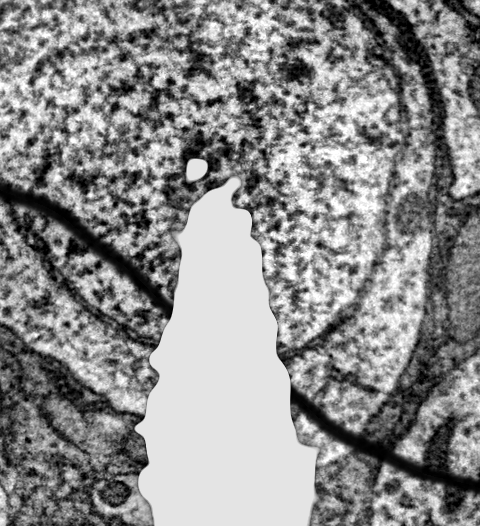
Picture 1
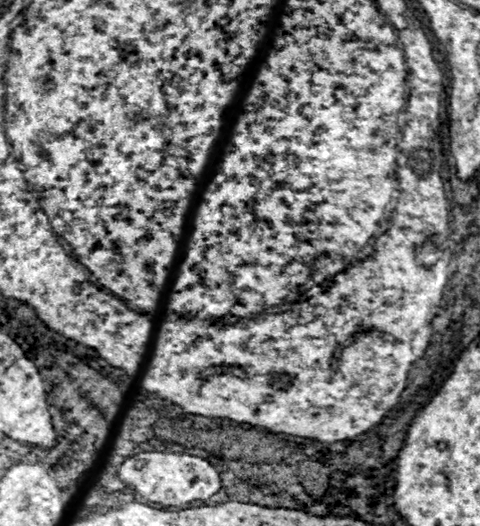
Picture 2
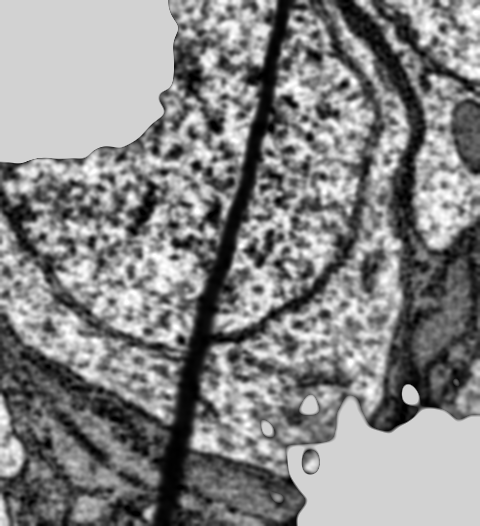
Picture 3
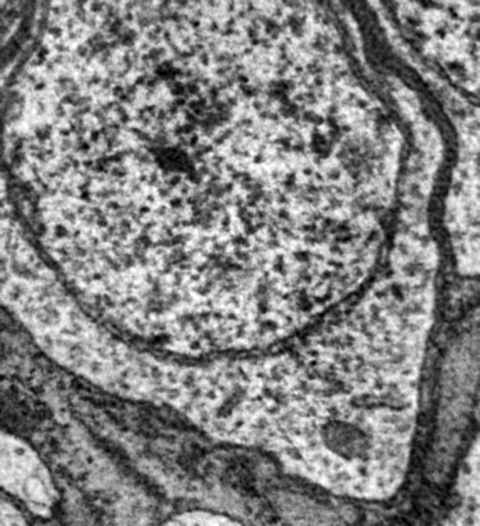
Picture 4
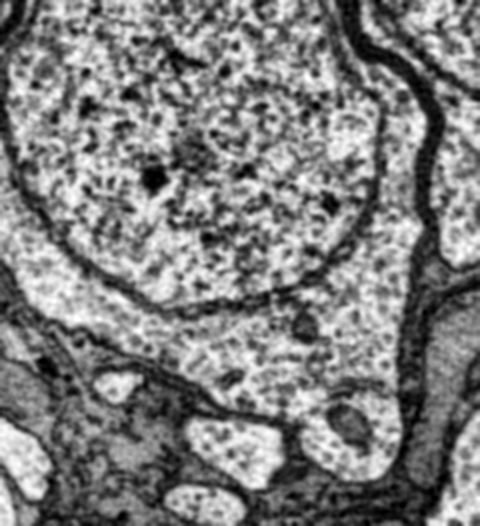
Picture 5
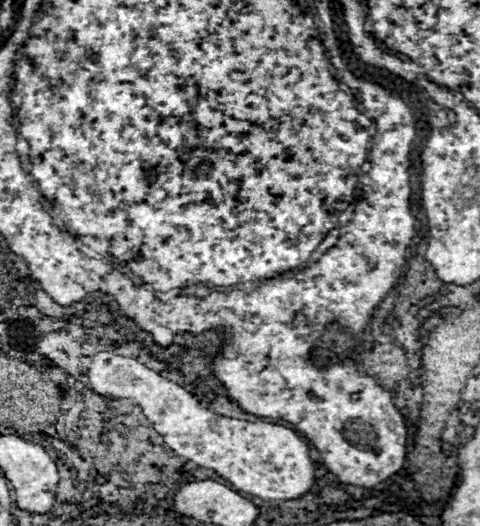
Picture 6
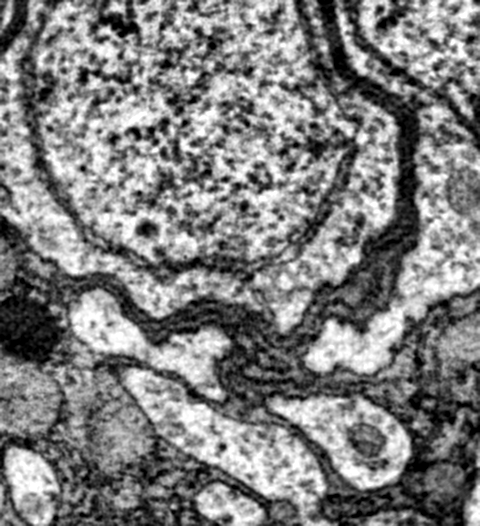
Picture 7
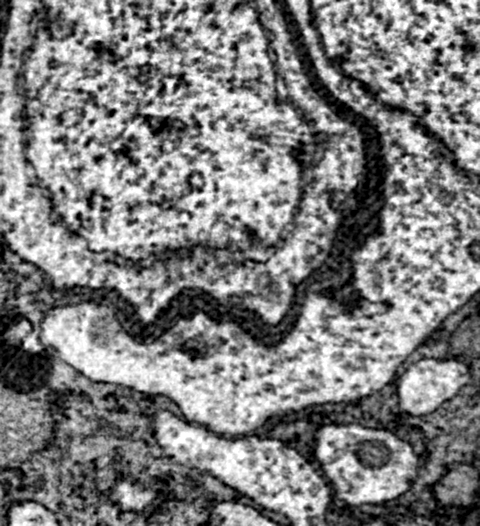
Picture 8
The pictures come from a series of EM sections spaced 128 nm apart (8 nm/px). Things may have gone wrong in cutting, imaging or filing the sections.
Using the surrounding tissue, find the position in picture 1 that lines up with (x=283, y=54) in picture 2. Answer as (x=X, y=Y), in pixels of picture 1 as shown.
(x=281, y=103)

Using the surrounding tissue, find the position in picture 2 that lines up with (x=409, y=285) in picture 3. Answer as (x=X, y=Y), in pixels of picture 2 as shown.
(x=448, y=244)

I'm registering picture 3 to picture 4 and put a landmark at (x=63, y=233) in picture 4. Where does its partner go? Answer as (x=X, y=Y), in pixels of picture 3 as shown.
(x=51, y=210)

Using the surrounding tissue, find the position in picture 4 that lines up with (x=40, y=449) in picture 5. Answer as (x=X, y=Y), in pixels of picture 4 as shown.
(x=52, y=479)

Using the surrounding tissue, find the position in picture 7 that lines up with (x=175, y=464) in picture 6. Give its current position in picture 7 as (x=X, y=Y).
(x=175, y=464)

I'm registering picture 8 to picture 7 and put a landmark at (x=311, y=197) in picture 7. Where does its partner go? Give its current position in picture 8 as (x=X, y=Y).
(x=294, y=211)

